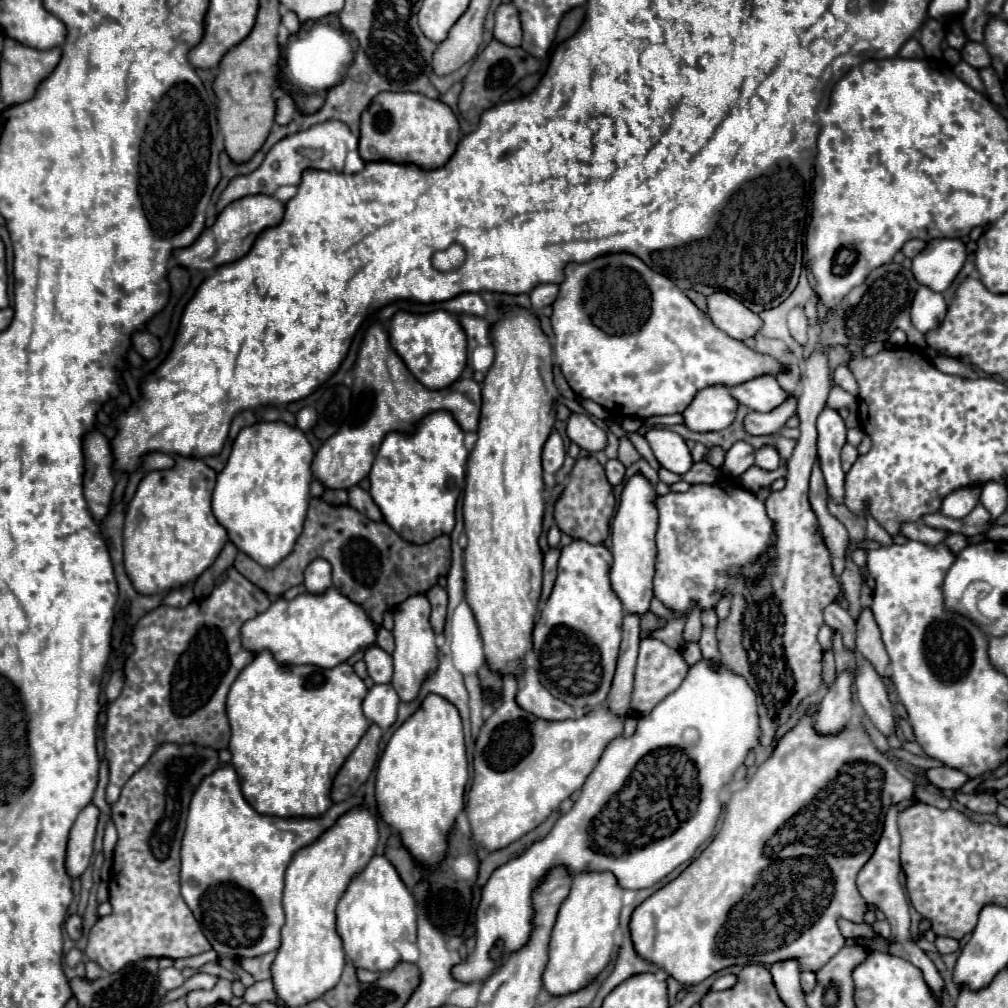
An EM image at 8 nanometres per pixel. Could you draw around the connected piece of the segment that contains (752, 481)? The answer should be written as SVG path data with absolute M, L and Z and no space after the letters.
M782 462L780 468L776 468L776 470L772 470L772 472L764 472L762 468L752 466L752 468L748 468L748 472L744 472L744 476L736 478L736 482L738 482L740 486L748 488L750 492L758 492L760 488L770 486L774 480L784 478L784 476L786 476L786 462Z

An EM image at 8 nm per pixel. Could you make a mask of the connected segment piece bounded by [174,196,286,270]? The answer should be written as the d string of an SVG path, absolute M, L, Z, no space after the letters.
M274 196L240 198L232 204L228 204L228 208L224 208L222 214L218 216L216 224L210 230L204 230L204 234L192 246L188 246L184 250L176 250L174 256L182 266L196 268L196 270L216 270L218 266L236 262L252 248L252 244L256 242L260 232L264 232L266 228L274 228L282 222L284 206L286 204L276 200Z

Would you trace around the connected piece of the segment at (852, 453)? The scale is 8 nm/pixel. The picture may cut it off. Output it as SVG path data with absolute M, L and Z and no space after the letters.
M844 444L844 448L842 448L842 470L848 472L856 458L858 458L858 450L854 446L850 446L850 444Z

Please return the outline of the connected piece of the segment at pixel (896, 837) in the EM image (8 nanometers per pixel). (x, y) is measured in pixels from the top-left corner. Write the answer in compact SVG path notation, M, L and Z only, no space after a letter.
M892 806L886 814L886 822L884 822L884 832L882 832L882 838L872 854L872 858L868 860L868 864L860 870L858 874L858 892L862 894L862 898L868 902L868 904L876 904L884 914L886 914L886 920L890 922L892 926L892 944L890 944L890 954L896 954L908 962L912 962L918 970L922 970L922 976L924 976L924 982L928 984L930 992L934 994L934 998L938 1000L938 1004L942 1004L942 990L944 990L944 980L940 976L940 972L936 970L936 966L932 964L932 960L916 946L916 942L912 940L910 936L910 914L908 914L908 904L906 904L906 896L902 892L902 886L900 886L900 880L898 880L898 874L900 874L900 834L898 834L898 828L896 828L896 814L898 814L898 808Z

